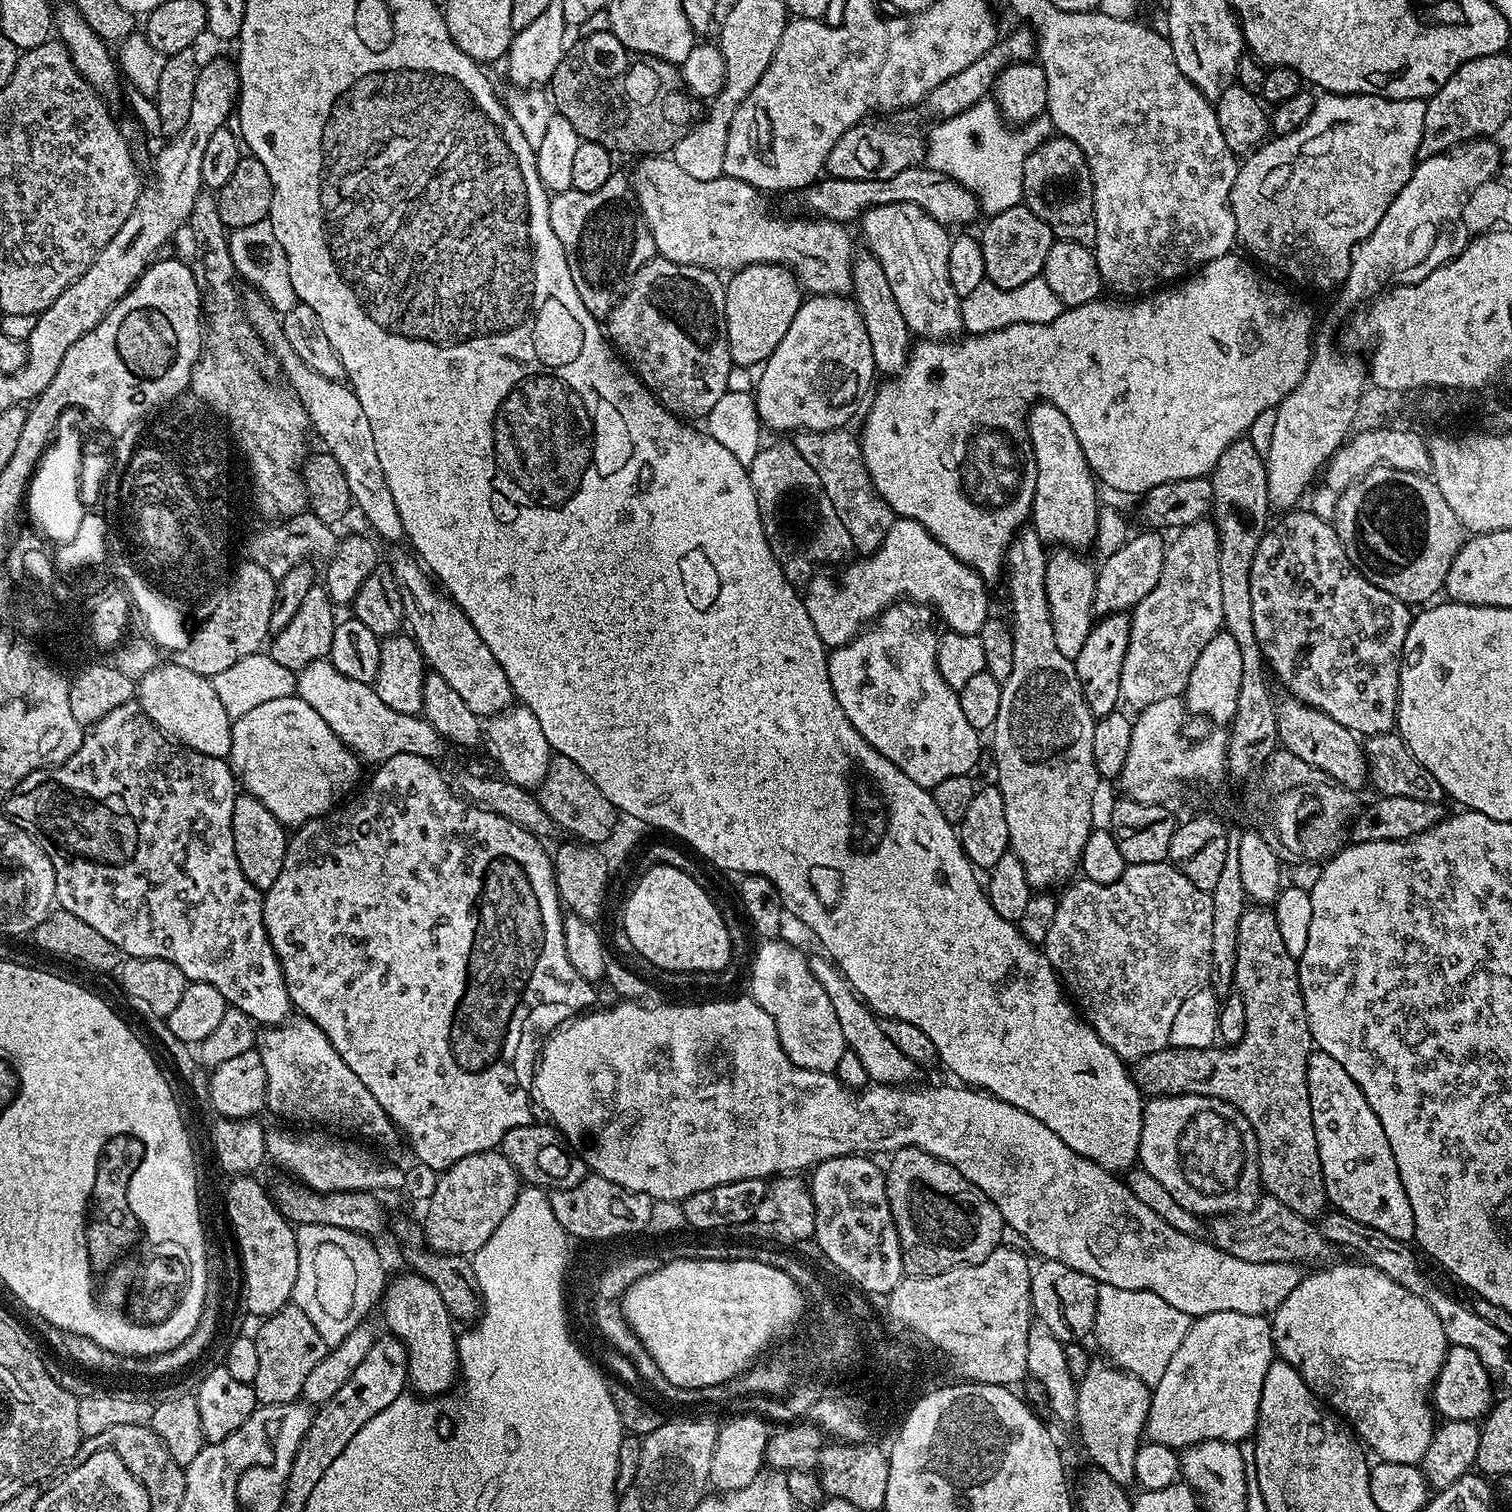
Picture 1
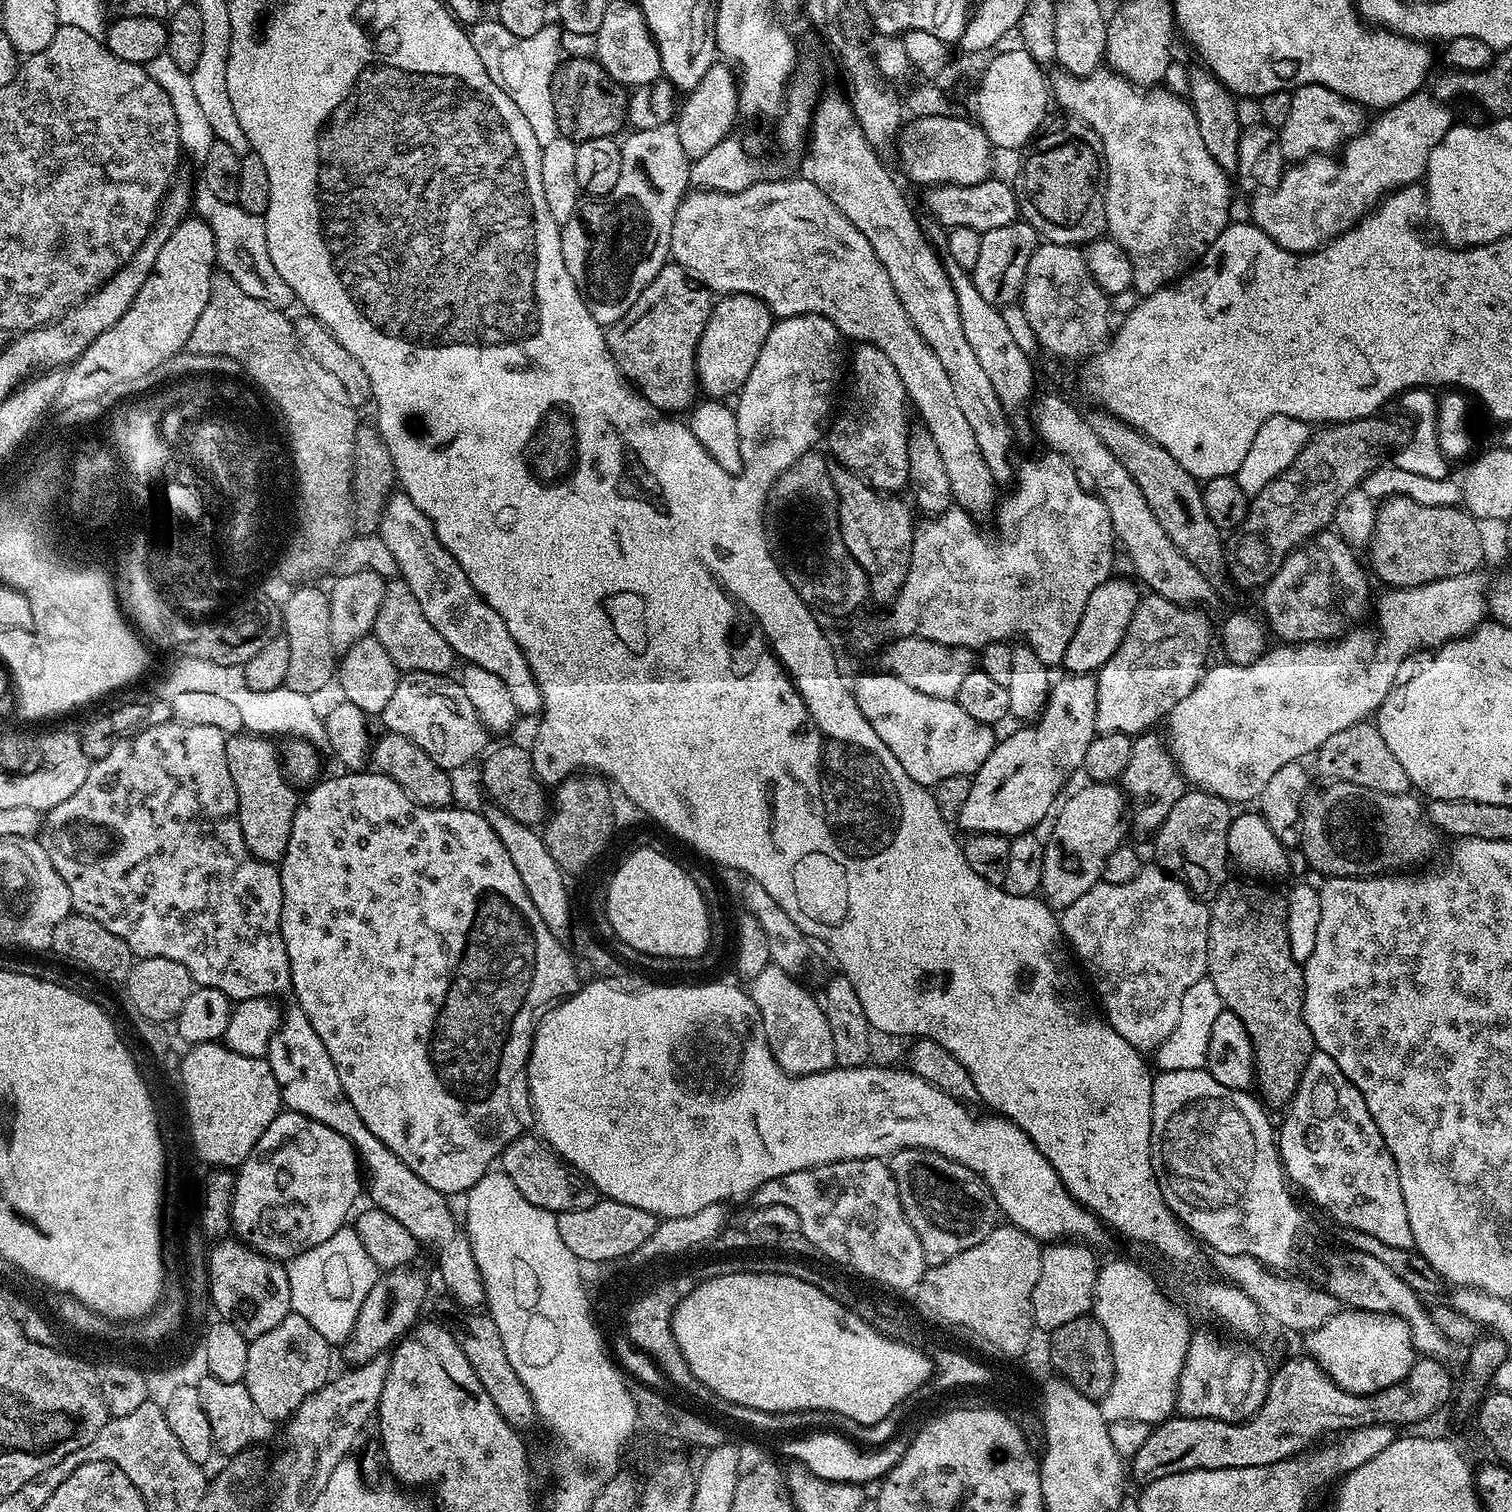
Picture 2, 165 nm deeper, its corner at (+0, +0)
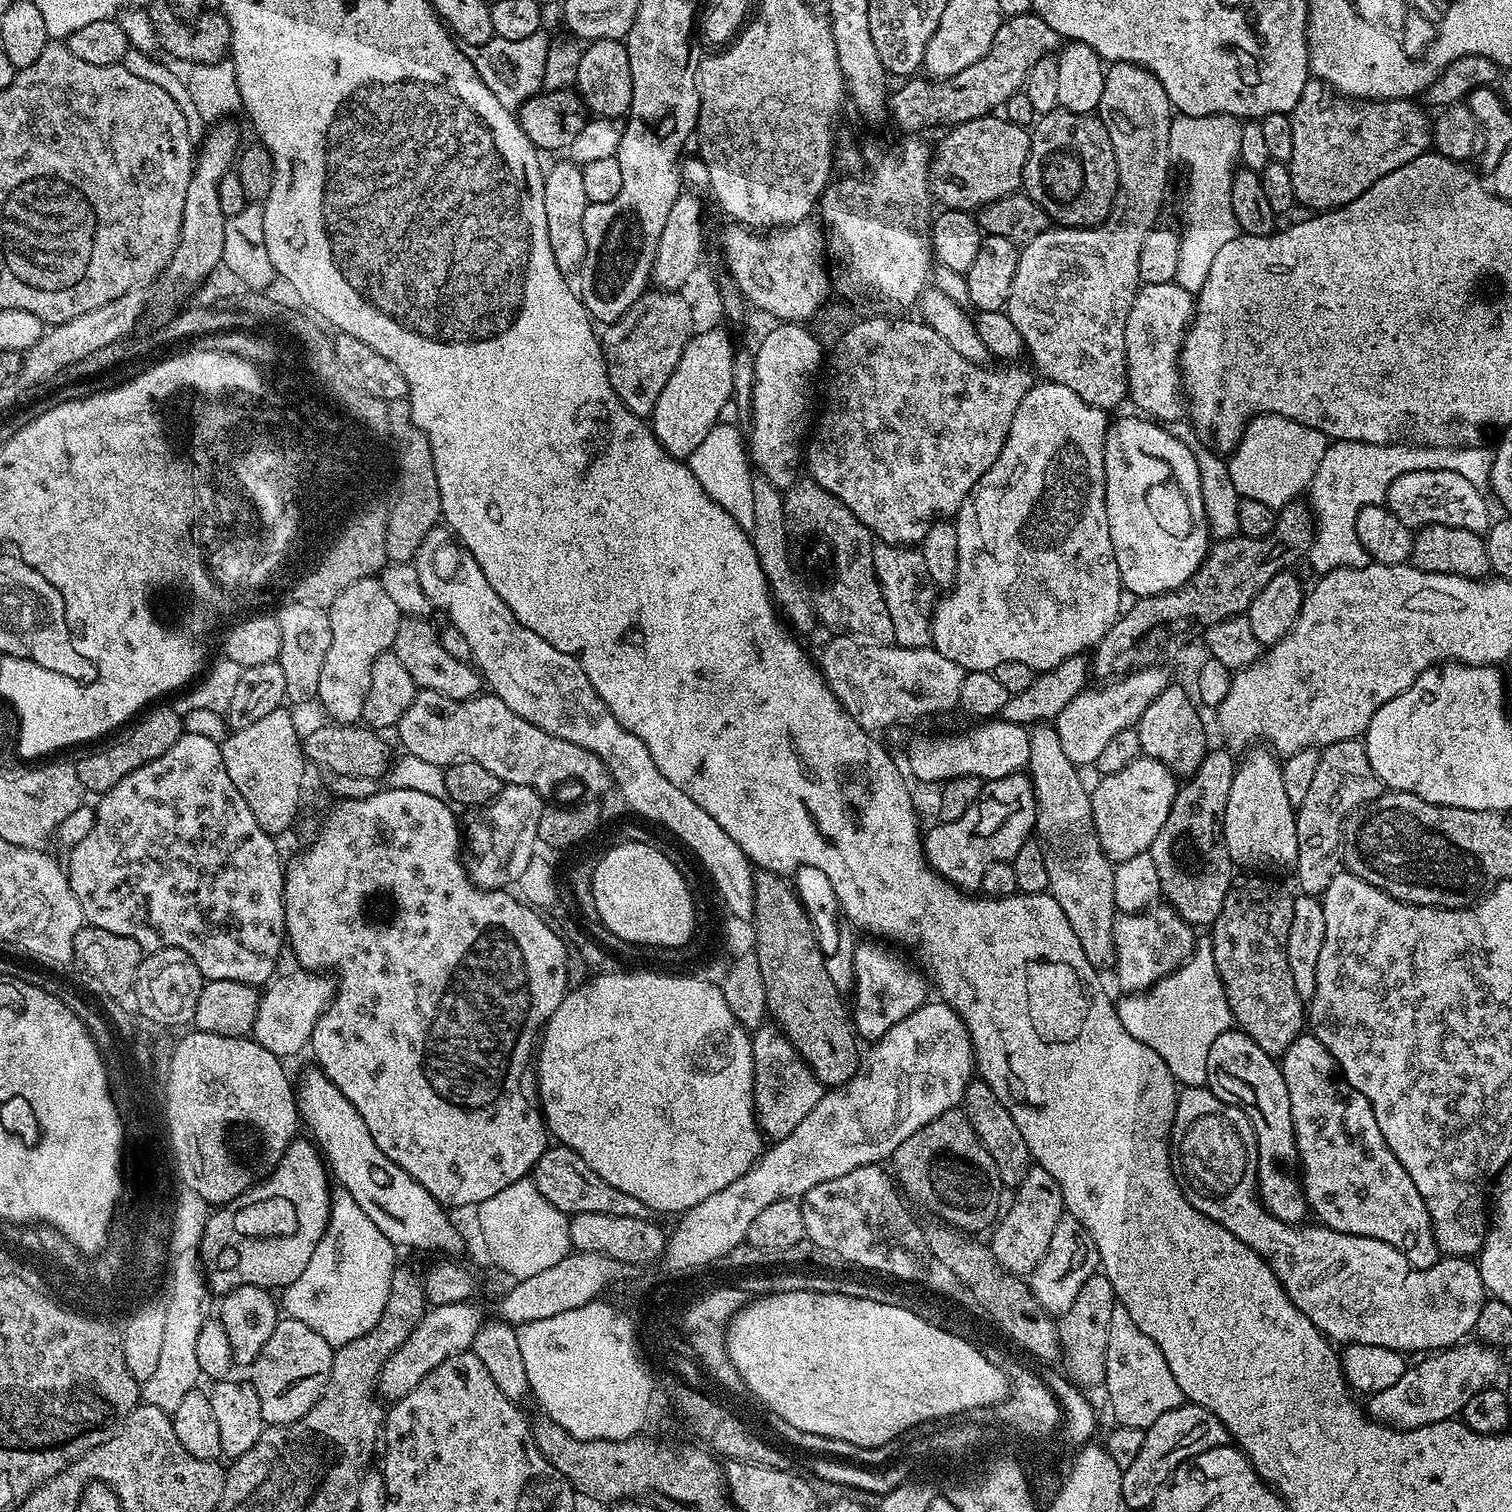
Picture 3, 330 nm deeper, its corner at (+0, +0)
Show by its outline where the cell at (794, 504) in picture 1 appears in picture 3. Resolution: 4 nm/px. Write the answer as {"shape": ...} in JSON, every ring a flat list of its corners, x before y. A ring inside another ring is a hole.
{"shape":[[810,478,797,479,791,488,784,492,786,510,786,534,788,552,793,565,808,593,808,600,816,611,816,619,836,634,847,634,873,644,895,644,894,630,891,628,889,611,883,601,882,590,875,574,872,549,874,537,868,528,850,514,850,510,834,494,822,490]]}

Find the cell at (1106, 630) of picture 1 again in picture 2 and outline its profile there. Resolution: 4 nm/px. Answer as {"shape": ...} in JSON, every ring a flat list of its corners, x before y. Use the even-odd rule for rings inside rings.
{"shape":[[1075,674,1061,675,1061,680,1048,689,1048,703,1044,711,1035,721,1034,727,1028,726,1021,736,1008,736,997,739,996,745,990,750,986,762,972,776,970,798,966,798,962,806,962,814,958,821,959,827,965,828,965,833,985,832,998,834,1009,838,1031,832,1044,820,1048,811,1053,811,1057,803,1056,795,1060,787,1068,780,1071,772,1079,773,1084,766,1086,749,1098,734,1096,731,1096,714,1098,712,1098,686,1095,675,1077,676]]}

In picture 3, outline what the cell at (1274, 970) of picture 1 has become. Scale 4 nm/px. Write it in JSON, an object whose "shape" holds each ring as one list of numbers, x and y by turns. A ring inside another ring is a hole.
{"shape":[[1248,874,1245,880,1237,879,1233,883,1232,888,1226,894,1226,902,1222,904,1220,916,1210,925,1210,943,1212,953,1214,954,1214,966,1218,966,1218,974,1224,983,1226,990,1226,998,1228,1005,1232,1011,1232,1018,1235,1027,1241,1032,1245,1032,1254,1042,1258,1042,1258,1046,1262,1046,1262,1050,1266,1050,1266,1054,1270,1054,1273,1058,1283,1057,1283,1054,1293,1042,1305,1031,1306,1028,1306,1002,1298,994,1298,990,1294,990,1294,978,1290,975,1290,962,1286,962,1286,938,1290,938,1290,922,1294,922,1294,896,1288,893,1280,884,1275,884,1275,879,1265,878,1260,874]]}

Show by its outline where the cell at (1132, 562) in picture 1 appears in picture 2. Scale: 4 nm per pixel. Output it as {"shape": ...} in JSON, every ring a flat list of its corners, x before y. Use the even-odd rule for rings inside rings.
{"shape":[[1109,578,1106,582,1102,582,1102,586,1098,586,1098,590,1090,594,1086,610,1082,610,1078,630,1074,630,1070,646,1066,646,1066,654,1062,661,1065,673,1077,676,1095,674,1100,671,1103,664,1110,662,1110,658,1114,658,1114,650,1122,646,1122,638,1126,638,1126,630,1134,618,1134,610,1138,610,1142,592,1131,579,1130,581,1116,579]]}

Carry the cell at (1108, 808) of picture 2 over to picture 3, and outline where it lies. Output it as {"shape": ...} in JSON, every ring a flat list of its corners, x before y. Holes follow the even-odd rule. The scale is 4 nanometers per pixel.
{"shape":[[1141,754,1134,762,1130,762,1130,766,1126,766,1126,770,1100,776,1097,781,1096,789,1093,787,1090,795,1092,817,1102,851,1113,862,1149,851,1154,838,1158,838,1158,830,1162,830,1166,818,1170,818,1170,806,1174,806,1178,791,1176,773,1162,762]]}

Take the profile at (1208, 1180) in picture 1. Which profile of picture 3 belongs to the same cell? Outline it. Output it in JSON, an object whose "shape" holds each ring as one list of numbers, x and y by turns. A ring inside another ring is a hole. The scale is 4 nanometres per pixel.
{"shape":[[1207,1086,1184,1088,1179,1093,1176,1101,1174,1122,1172,1123,1170,1155,1174,1161,1174,1171,1180,1181,1180,1187,1183,1188,1184,1197,1190,1202,1190,1206,1194,1206,1194,1210,1206,1214,1206,1218,1210,1218,1214,1222,1218,1222,1226,1230,1230,1230,1230,1234,1234,1234,1234,1238,1246,1242,1246,1246,1250,1246,1250,1250,1254,1250,1260,1255,1274,1270,1274,1274,1278,1278,1280,1285,1286,1290,1290,1302,1294,1302,1294,1306,1298,1306,1298,1310,1302,1310,1302,1314,1306,1314,1306,1318,1310,1318,1310,1322,1314,1326,1318,1326,1318,1330,1323,1332,1329,1340,1337,1345,1361,1344,1362,1346,1382,1346,1401,1354,1409,1354,1408,1352,1431,1354,1451,1348,1473,1335,1476,1323,1478,1322,1479,1311,1482,1310,1486,1299,1486,1289,1482,1282,1482,1274,1479,1267,1471,1259,1462,1256,1450,1256,1441,1258,1437,1264,1429,1268,1414,1268,1401,1252,1394,1250,1394,1246,1386,1246,1386,1242,1378,1242,1378,1238,1342,1234,1323,1226,1304,1228,1305,1226,1300,1224,1287,1224,1278,1218,1274,1218,1268,1213,1268,1209,1264,1207,1264,1201,1260,1199,1260,1189,1258,1187,1258,1142,1256,1141,1254,1126,1247,1114,1237,1104,1222,1102,1222,1098,1214,1095,1211,1088]]}

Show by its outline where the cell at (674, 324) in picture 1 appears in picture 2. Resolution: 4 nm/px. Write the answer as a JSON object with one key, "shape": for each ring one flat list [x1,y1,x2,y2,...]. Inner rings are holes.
{"shape":[[669,262,654,278,654,282,650,282,650,286,638,294,638,302,634,302,634,306,630,306,630,310,626,310,618,322,607,325,608,349,618,370,637,392,643,394,646,402,653,404,662,414,684,414,697,403,696,351,702,330,706,330,713,303,713,293,699,284,681,264]]}

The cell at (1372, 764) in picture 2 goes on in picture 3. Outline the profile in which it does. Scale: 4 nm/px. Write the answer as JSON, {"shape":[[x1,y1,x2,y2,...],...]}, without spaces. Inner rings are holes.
{"shape":[[1359,739,1334,742,1320,752,1318,771,1310,782,1310,791,1296,808,1298,862,1294,876,1300,879,1299,891,1303,895,1319,897,1328,889,1330,882,1342,868,1340,823,1344,819,1347,821,1353,813,1371,804,1380,795,1380,779,1378,774,1374,774,1374,766,1370,766,1370,758]]}

